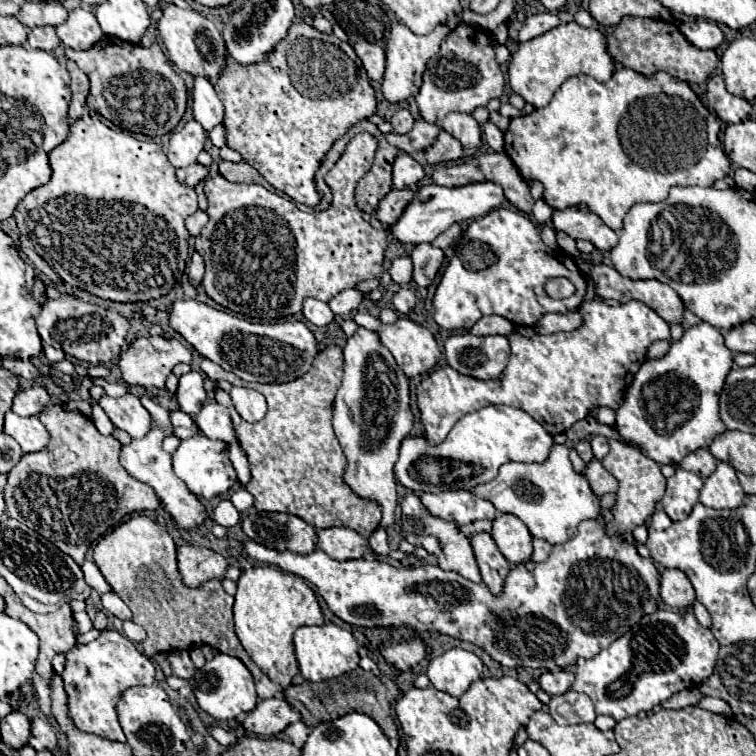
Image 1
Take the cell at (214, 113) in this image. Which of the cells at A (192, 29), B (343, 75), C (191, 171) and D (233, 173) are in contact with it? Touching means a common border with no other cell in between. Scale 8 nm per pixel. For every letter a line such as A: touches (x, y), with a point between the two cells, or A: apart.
A: touches (205, 77)
B: touches (220, 101)
C: apart
D: apart

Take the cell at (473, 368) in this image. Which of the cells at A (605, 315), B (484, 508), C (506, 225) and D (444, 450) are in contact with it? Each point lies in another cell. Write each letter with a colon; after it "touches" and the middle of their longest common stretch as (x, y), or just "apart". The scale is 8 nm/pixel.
A: touches (485, 379)
B: apart
C: touches (458, 331)
D: apart

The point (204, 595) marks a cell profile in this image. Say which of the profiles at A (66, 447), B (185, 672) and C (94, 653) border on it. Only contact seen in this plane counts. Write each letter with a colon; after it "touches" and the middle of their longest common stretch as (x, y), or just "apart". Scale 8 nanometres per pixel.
A: touches (110, 530)
B: touches (178, 650)
C: touches (142, 651)

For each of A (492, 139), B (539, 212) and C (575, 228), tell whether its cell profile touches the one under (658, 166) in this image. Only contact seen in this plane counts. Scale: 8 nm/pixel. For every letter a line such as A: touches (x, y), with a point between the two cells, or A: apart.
A: touches (504, 142)
B: touches (548, 204)
C: touches (592, 213)

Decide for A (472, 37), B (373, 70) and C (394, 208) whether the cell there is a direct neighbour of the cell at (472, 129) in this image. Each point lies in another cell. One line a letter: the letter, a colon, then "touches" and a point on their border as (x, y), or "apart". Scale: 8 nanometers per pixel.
A: touches (454, 111)
B: apart
C: apart

